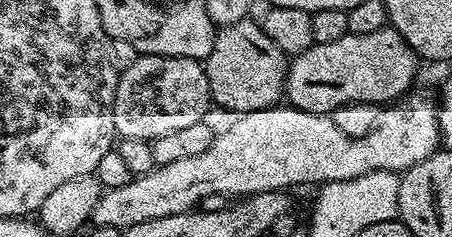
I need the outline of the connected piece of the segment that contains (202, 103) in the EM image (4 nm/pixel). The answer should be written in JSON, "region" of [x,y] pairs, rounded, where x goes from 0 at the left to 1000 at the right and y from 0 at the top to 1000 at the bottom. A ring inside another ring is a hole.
{"region":[[[334,224],[308,232],[292,283],[268,295],[252,405],[252,553],[263,582],[343,595],[372,553],[398,553],[398,536],[418,536],[423,519],[449,506],[458,489],[456,456],[467,456],[460,316],[449,262],[414,241],[365,241]]]}

